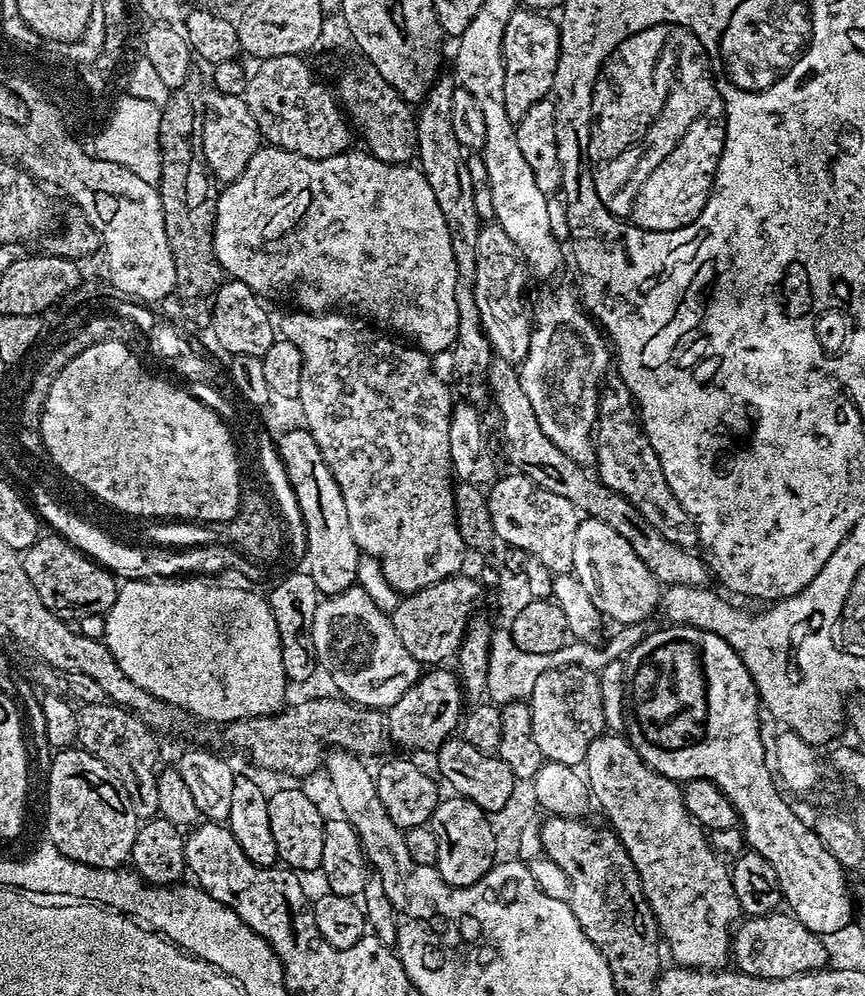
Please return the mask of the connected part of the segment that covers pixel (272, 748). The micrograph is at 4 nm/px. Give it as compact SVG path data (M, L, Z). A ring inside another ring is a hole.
M343 699L312 700L309 704L296 704L285 707L271 716L259 716L249 720L235 720L227 725L228 744L245 752L254 763L268 772L285 772L288 776L312 776L321 771L324 757L329 750L343 750L355 753L361 758L369 758L380 752L386 745L386 720L379 711L361 708Z

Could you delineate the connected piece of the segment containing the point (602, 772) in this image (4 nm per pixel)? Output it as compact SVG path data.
M605 734L590 744L587 768L586 779L595 803L608 815L607 823L638 870L644 896L656 916L667 951L669 948L676 959L673 961L682 968L723 969L730 960L734 925L742 916L738 894L734 894L729 865L717 855L705 829L686 810L681 785L654 771L620 734Z

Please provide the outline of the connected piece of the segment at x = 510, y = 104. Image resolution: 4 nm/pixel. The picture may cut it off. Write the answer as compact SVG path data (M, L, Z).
M517 7L516 12L510 14L510 22L506 22L502 52L506 66L506 114L510 114L512 121L518 122L536 102L549 99L560 57L560 25L551 15Z

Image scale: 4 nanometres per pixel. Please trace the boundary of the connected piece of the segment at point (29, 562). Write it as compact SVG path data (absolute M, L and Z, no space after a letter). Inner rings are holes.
M42 534L34 546L23 549L22 559L26 578L38 590L38 598L60 620L79 622L90 614L104 616L114 606L118 591L117 577L97 564L85 552L75 548L66 538L55 534Z

